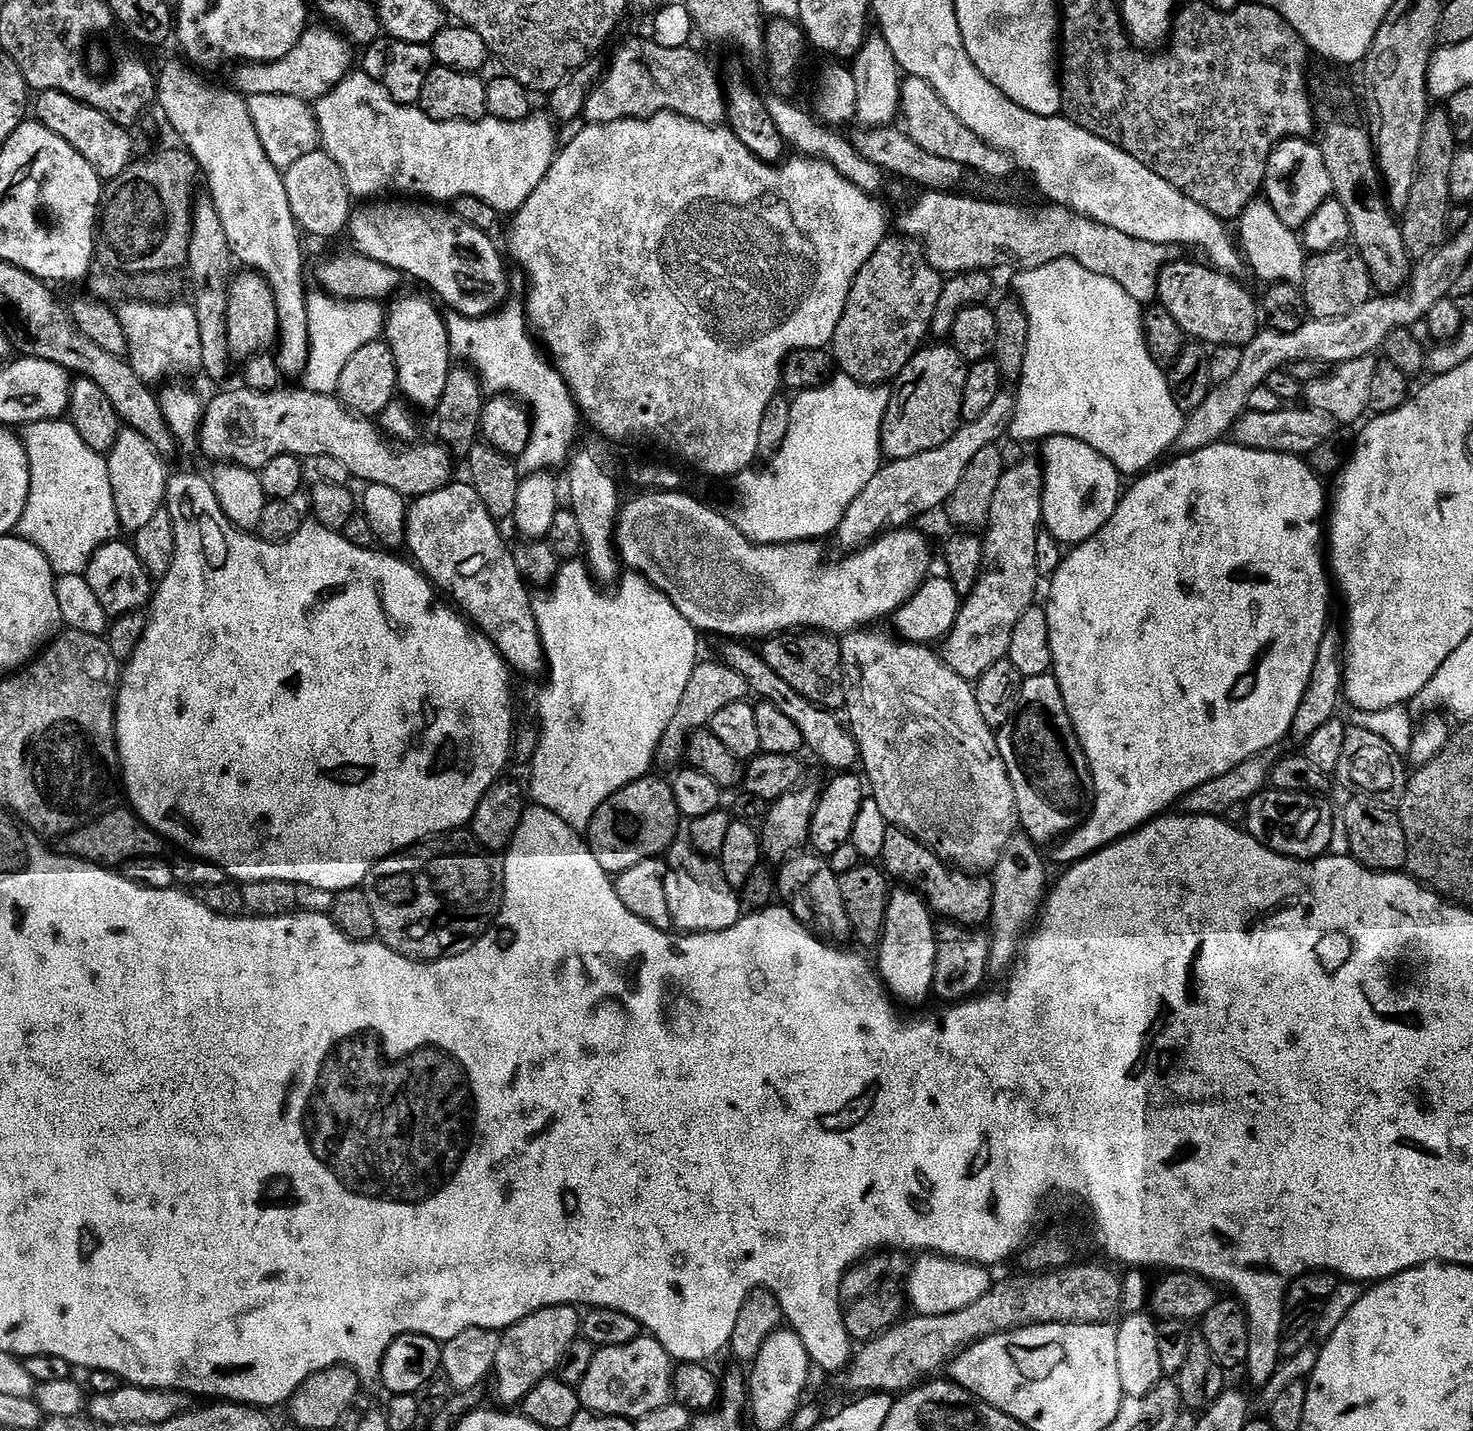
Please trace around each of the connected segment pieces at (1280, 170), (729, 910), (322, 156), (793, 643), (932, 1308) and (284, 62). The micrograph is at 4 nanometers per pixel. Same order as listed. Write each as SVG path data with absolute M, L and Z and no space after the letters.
M1308 138L1280 141L1268 159L1268 173L1263 191L1276 212L1293 230L1303 229L1308 219L1333 195L1332 175L1324 161L1319 143Z
M677 839L666 853L668 862L668 901L672 923L681 933L717 932L740 921L742 909L737 889L724 876L724 869L711 855L704 855L687 839Z
M317 150L306 154L287 168L283 175L290 209L300 228L308 236L310 234L321 236L324 240L332 240L339 232L343 233L347 229L354 211L354 197L348 190L338 162L330 158L327 152Z
M793 630L769 636L763 644L762 655L769 666L806 699L816 705L832 706L836 696L845 695L844 663L840 657L839 643L831 635L820 630Z
M920 1254L915 1257L916 1265L906 1279L906 1300L909 1305L916 1307L915 1311L921 1316L937 1316L950 1314L954 1310L962 1310L982 1294L992 1289L994 1276L987 1267L969 1264L966 1260L955 1260L952 1256L935 1254Z
M309 27L304 36L286 54L286 58L270 60L266 64L241 63L236 72L235 87L245 97L260 94L293 95L294 98L315 102L330 94L338 82L342 82L353 71L352 49L348 36L328 28Z

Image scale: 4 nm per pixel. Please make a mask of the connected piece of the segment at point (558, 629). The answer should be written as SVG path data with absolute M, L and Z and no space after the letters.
M583 559L572 560L569 562L561 563L560 573L556 575L556 579L551 581L548 593L544 597L535 601L534 607L536 609L536 621L540 626L540 636L544 642L544 655L546 657L546 677L548 676L548 685L540 692L540 724L544 727L544 733L540 736L540 753L532 760L532 788L530 784L530 796L537 800L539 807L543 811L554 815L561 816L564 819L565 824L569 824L573 830L584 830L587 829L588 824L594 818L594 814L598 810L598 806L602 806L602 802L606 802L610 797L618 790L622 790L630 782L635 780L641 780L642 777L649 775L653 771L652 764L657 759L657 752L660 748L660 743L663 740L663 735L666 734L667 727L670 726L671 719L674 718L674 714L678 711L679 703L682 702L682 696L686 693L686 688L690 683L691 675L694 674L694 670L698 663L698 657L696 655L700 652L700 640L701 637L698 635L697 628L692 625L689 620L683 614L677 610L675 605L672 604L672 599L665 595L660 589L656 588L655 585L648 580L648 577L639 574L628 574L619 581L618 587L620 589L617 592L603 592L601 585L598 583L596 577L590 571L587 563Z

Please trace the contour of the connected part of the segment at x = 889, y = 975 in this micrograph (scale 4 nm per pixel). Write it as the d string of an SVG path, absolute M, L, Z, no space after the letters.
M900 886L888 898L888 909L884 919L884 936L880 939L878 953L880 952L880 968L878 975L884 981L891 995L897 1001L905 1000L908 1004L920 1004L928 995L933 995L936 983L936 949L938 924L935 924L934 913L929 903L919 891L911 892L911 887Z

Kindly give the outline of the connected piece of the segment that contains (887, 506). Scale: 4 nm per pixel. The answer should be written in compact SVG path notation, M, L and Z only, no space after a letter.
M1002 390L994 402L990 402L990 410L986 410L982 418L961 423L950 442L922 454L914 454L914 458L888 460L878 474L870 478L866 490L862 490L862 494L858 494L850 504L842 522L836 527L834 540L848 548L844 550L859 550L886 532L911 525L915 516L924 516L935 508L943 509L954 490L958 490L958 482L962 482L970 462L974 462L986 446L1003 441L1003 436L1009 435L1015 417L1016 396Z

